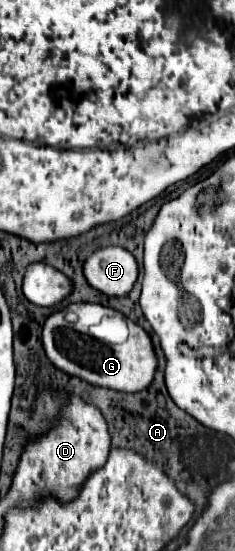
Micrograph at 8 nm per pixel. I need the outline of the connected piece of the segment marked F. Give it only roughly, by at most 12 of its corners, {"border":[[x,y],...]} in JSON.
{"border":[[104,247],[84,275],[100,293],[126,297],[138,265],[126,249]]}

